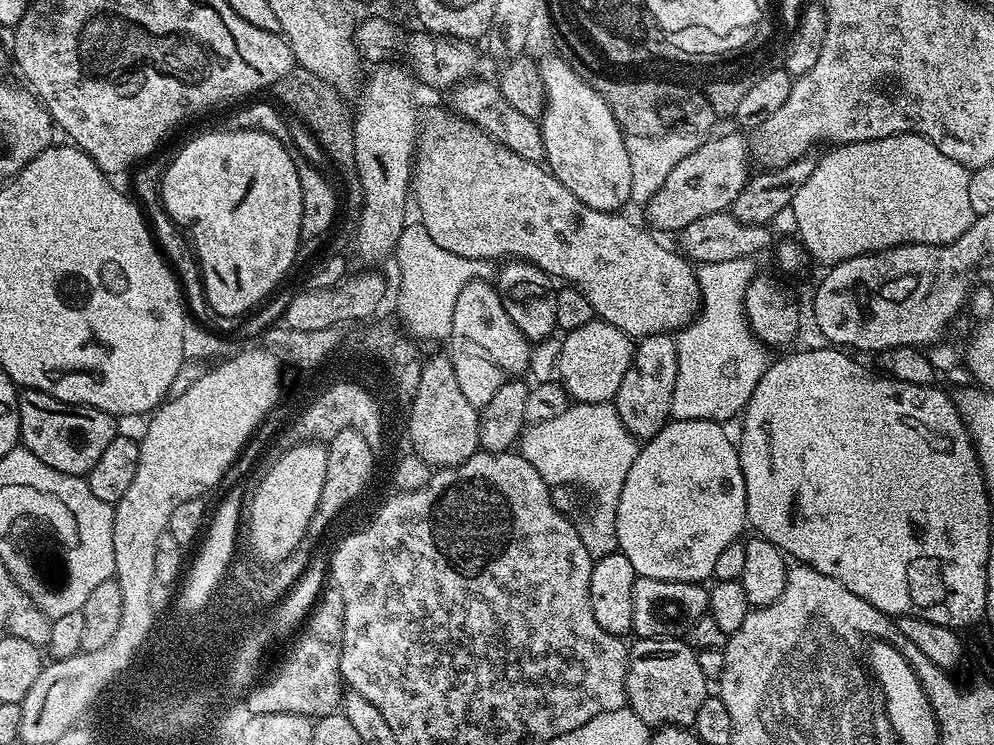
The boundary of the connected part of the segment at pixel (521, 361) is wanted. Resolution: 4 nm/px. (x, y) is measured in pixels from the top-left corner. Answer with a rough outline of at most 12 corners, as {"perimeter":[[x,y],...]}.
{"perimeter":[[484,278],[454,302],[446,347],[466,402],[523,377],[530,341]]}

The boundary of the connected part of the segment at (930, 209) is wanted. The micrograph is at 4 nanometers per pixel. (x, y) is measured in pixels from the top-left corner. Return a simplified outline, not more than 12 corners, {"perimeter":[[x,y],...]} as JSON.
{"perimeter":[[911,134],[842,144],[790,213],[817,265],[972,225],[969,169]]}

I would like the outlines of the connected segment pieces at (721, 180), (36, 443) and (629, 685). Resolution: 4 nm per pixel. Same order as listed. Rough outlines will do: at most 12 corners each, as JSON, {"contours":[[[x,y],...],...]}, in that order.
{"contours":[[[739,131],[705,139],[646,205],[676,234],[731,209],[750,179]],[[36,388],[17,395],[19,443],[87,477],[117,417]],[[636,638],[626,701],[649,726],[687,728],[710,695],[697,649]]]}

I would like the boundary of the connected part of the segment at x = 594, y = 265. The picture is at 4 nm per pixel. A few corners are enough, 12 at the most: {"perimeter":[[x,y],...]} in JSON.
{"perimeter":[[455,111],[410,196],[450,254],[529,260],[633,338],[696,319],[679,251]]}

